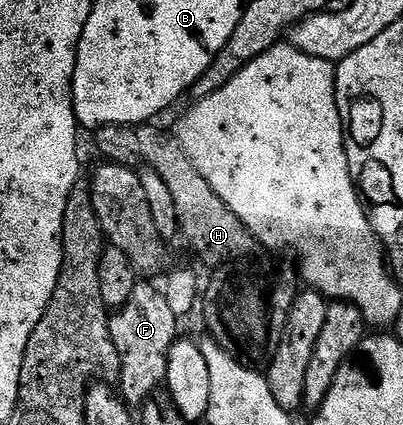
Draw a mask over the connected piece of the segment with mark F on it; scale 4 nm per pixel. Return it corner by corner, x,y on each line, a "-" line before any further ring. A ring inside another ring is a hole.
137,283
128,302
111,314
108,323
110,339
114,339
114,347
120,360
118,392
132,407
143,406
155,394
152,392
167,382
170,347
178,337
178,319
170,311
163,292
152,285
155,284

